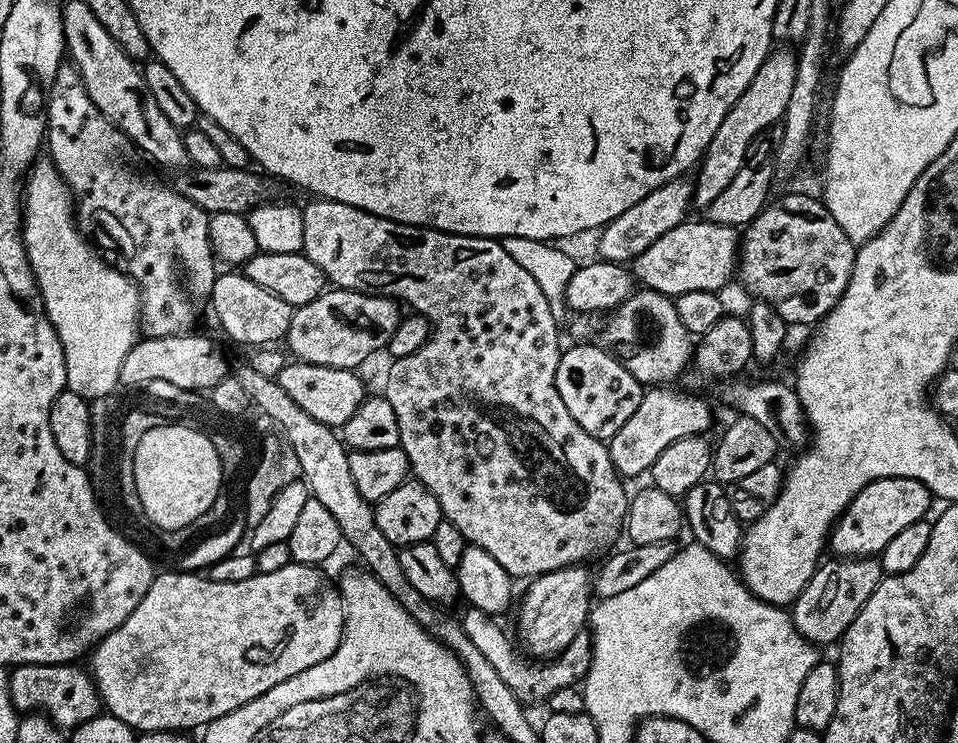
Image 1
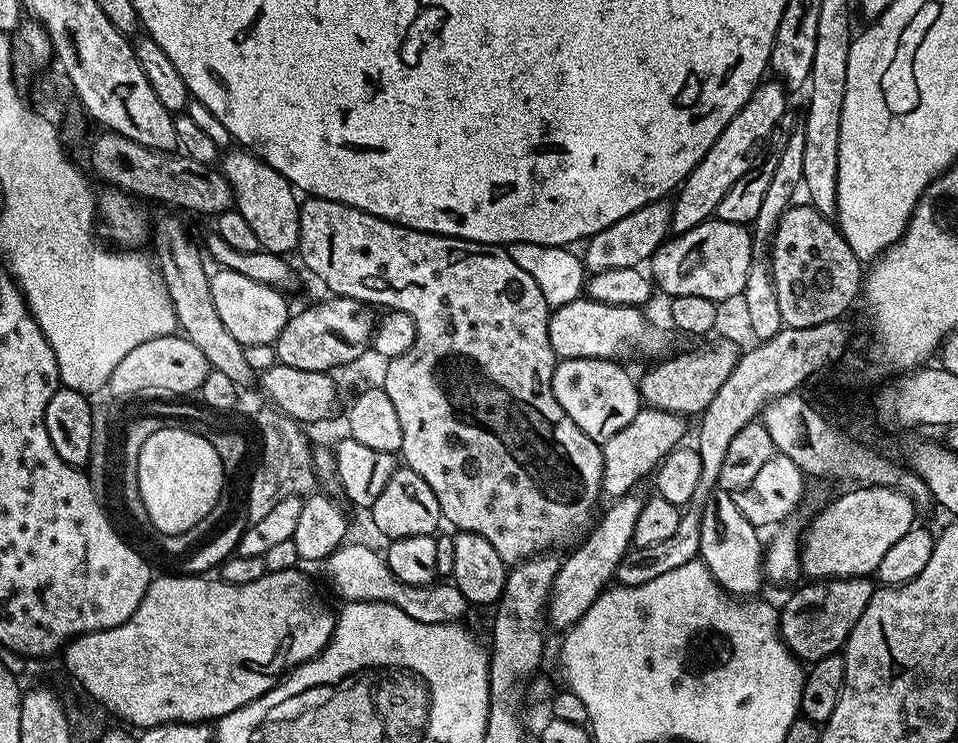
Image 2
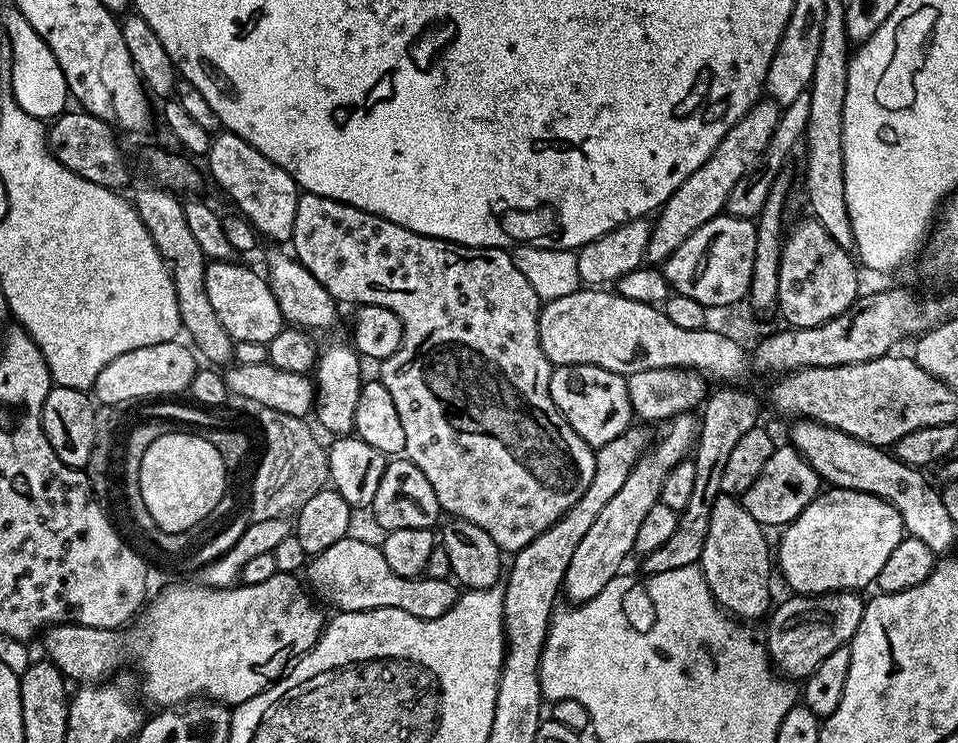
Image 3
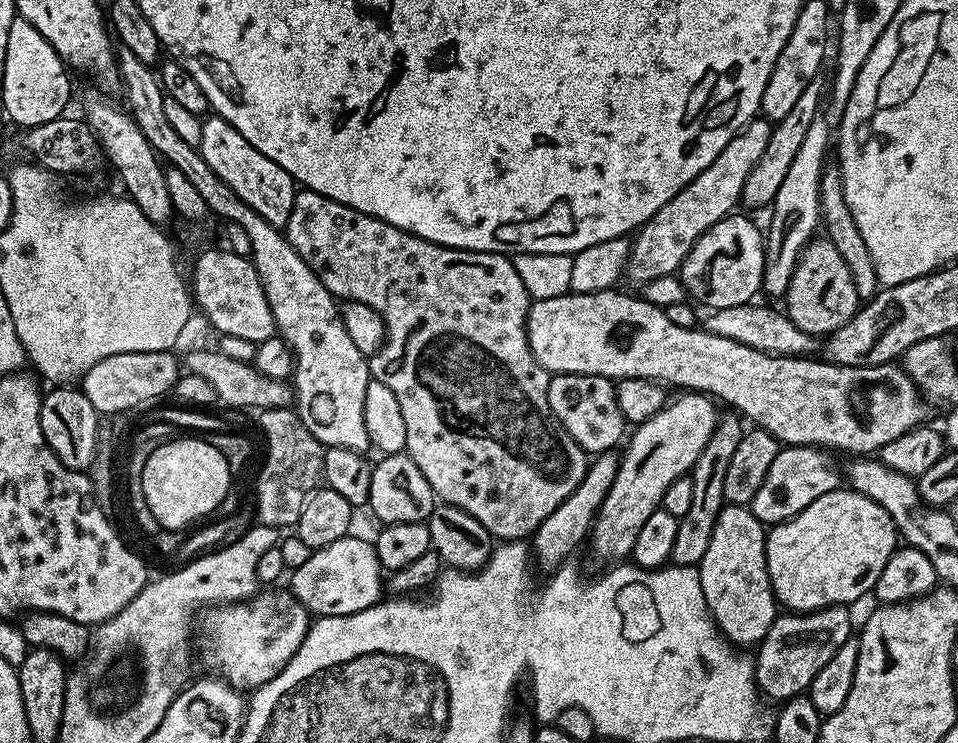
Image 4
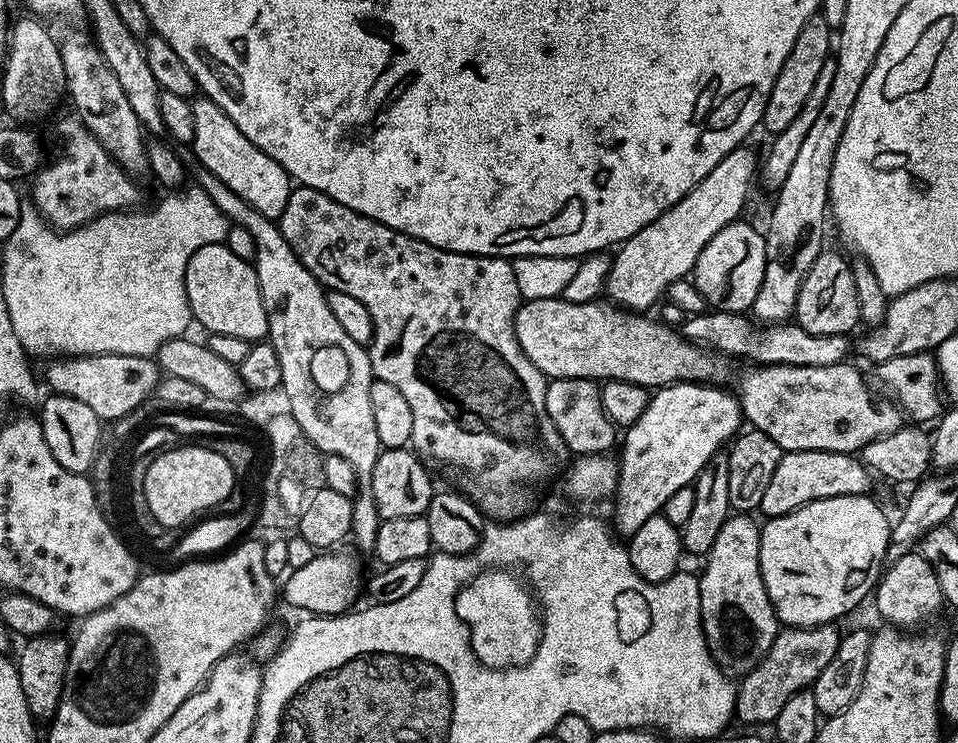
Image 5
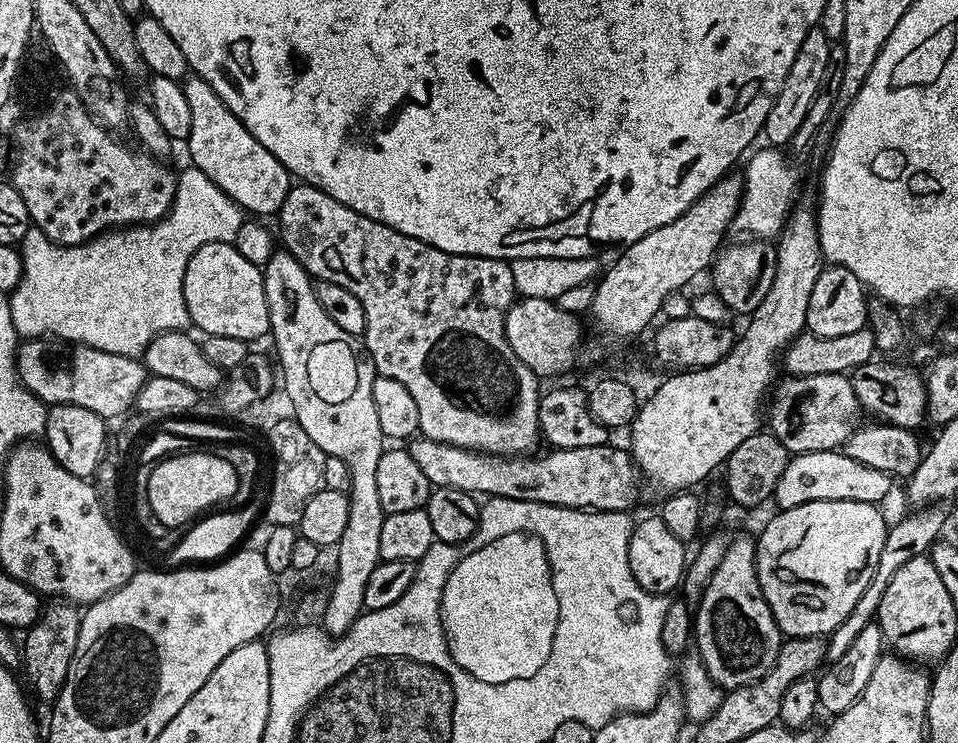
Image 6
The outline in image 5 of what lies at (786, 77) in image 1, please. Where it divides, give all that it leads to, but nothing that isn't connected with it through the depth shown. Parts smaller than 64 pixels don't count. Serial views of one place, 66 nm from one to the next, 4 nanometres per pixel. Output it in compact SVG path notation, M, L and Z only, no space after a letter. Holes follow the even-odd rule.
M741 146L730 154L726 154L726 158L722 158L722 162L718 162L718 166L714 166L714 170L710 170L710 174L706 174L706 178L702 178L702 182L698 182L694 190L690 190L678 202L674 202L670 210L654 218L654 222L642 226L638 234L634 234L629 240L619 245L617 252L620 253L611 257L612 265L606 281L606 296L611 303L625 310L639 313L648 310L651 304L659 305L665 299L667 288L672 283L685 279L691 273L693 266L698 262L698 256L702 254L702 250L706 250L706 244L710 242L710 238L714 238L718 230L735 224L741 219L740 211L748 200L752 180L754 184L758 176L758 156L756 160L755 150L748 147Z

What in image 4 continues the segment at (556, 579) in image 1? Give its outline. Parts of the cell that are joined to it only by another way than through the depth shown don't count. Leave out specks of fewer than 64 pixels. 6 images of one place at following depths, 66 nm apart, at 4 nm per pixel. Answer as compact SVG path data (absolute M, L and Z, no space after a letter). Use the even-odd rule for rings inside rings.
M685 391L677 396L680 396L677 400L669 399L654 418L635 425L633 432L636 433L627 437L628 449L620 456L614 486L610 486L600 511L590 525L592 552L600 560L620 562L631 557L634 542L646 518L662 507L666 490L670 490L678 478L691 473L698 462L698 454L706 450L706 442L710 442L710 434L714 434L717 405L699 392Z

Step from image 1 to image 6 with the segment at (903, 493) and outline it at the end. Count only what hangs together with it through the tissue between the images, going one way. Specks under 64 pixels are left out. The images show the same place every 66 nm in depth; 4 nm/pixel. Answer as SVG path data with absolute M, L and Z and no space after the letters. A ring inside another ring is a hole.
M811 500L802 506L794 506L793 508L777 511L775 513L777 516L761 530L760 536L758 535L756 540L756 573L758 574L758 582L762 586L762 594L774 614L776 624L780 627L781 633L785 637L827 637L846 618L846 614L850 614L850 610L854 610L855 604L858 603L858 598L862 598L862 590L866 590L866 586L870 586L870 578L874 578L874 570L878 570L878 558L882 554L882 546L888 537L890 524L889 521L884 521L884 516L879 512L880 510L877 505L854 502L853 500Z

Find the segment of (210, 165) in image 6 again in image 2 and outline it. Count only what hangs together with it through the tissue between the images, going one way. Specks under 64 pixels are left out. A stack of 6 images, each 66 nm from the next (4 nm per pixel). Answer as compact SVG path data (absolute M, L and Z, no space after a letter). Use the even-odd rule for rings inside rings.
M228 150L223 153L222 171L232 187L235 211L246 218L247 224L254 230L261 249L276 256L287 257L288 252L295 253L300 247L300 205L297 189L289 184L287 178L278 174L265 160L247 151Z

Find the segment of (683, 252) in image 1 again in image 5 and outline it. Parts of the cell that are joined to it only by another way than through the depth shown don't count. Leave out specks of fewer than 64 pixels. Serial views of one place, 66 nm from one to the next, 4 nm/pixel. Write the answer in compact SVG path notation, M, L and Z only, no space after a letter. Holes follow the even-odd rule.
M737 222L718 230L690 273L691 282L701 292L706 304L722 312L747 313L754 298L758 298L758 286L762 286L762 276L766 274L764 232L744 223Z

